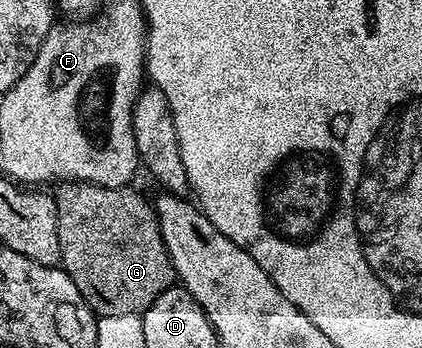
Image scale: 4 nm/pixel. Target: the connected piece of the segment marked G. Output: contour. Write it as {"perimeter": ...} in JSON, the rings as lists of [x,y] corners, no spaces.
{"perimeter":[[[73,180],[60,183],[53,192],[57,206],[57,242],[61,246],[61,267],[69,274],[69,278],[73,278],[91,311],[99,316],[138,316],[150,306],[153,298],[160,296],[177,280],[175,267],[171,264],[167,247],[161,238],[159,220],[155,216],[152,201],[146,200],[133,189],[131,186],[106,188],[100,184]]]}

